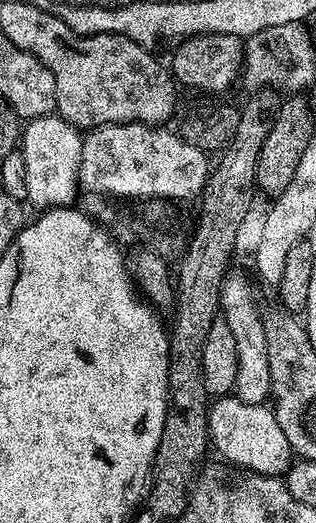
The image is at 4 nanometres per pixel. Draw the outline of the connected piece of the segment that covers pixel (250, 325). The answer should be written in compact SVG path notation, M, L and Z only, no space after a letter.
M231 271L218 289L218 306L221 319L228 322L228 327L232 329L232 335L236 338L236 382L233 395L239 396L241 400L249 404L266 404L272 396L272 374L268 366L268 338L264 334L266 322L263 313L258 313L258 308L254 305L254 290L250 286L249 278Z

